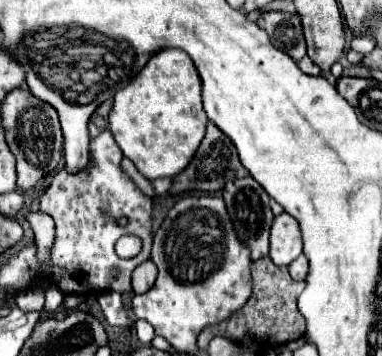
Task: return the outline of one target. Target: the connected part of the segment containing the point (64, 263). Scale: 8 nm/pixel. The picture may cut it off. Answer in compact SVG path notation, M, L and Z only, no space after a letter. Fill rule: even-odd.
M109 131L101 133L97 139L91 141L91 153L95 159L95 165L87 165L83 171L69 175L65 169L61 169L55 177L53 183L49 185L49 189L43 193L39 207L41 211L49 213L55 219L55 243L51 249L51 259L47 265L47 277L63 291L63 293L109 293L109 291L131 291L131 273L137 265L141 265L143 261L149 259L151 253L151 207L153 201L143 195L135 183L121 171L119 163L123 159L123 153L119 149L119 145L115 143L113 135ZM119 217L129 217L129 225L127 227L119 227L117 219ZM123 235L137 235L143 241L143 249L139 255L135 255L133 259L121 259L115 253L115 241Z

